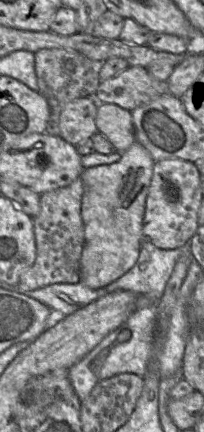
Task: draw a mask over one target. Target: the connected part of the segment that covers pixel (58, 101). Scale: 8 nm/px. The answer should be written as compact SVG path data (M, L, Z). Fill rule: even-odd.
M63 48L41 49L34 53L34 56L39 93L46 98L50 108L45 133L60 136L59 117L63 108L78 98L95 96L101 82L99 73L104 62L92 60L77 51Z

